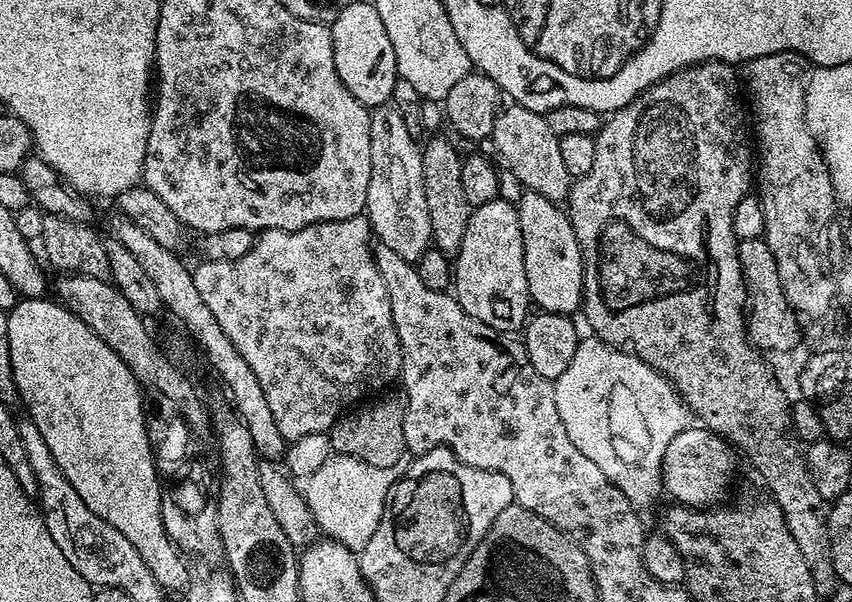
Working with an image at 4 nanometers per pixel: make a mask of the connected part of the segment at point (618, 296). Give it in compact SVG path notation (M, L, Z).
M704 60L681 68L679 72L665 76L663 80L652 84L644 92L639 92L625 108L611 113L601 123L599 132L595 133L596 149L594 166L590 174L579 177L572 185L566 201L570 213L572 229L578 238L580 253L584 259L584 298L582 316L588 319L593 328L595 339L605 340L614 348L631 352L642 362L646 362L655 372L661 372L672 383L680 399L684 401L689 413L696 416L701 425L723 436L729 444L752 459L752 464L759 471L759 477L778 478L807 474L808 461L801 441L792 429L792 410L790 399L784 393L782 385L776 381L770 365L764 361L765 353L748 339L746 309L748 308L748 286L744 283L744 271L740 265L740 249L734 234L734 210L742 198L749 195L754 184L754 148L750 143L750 128L744 125L746 104L742 99L742 80L737 69L723 60Z

